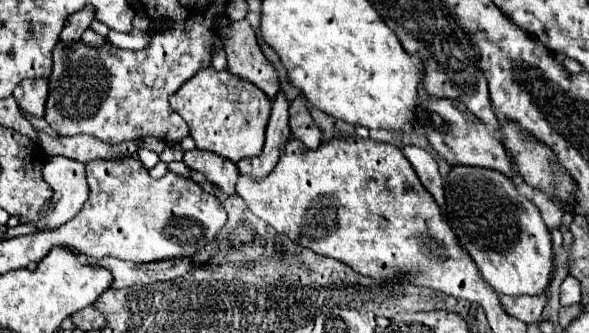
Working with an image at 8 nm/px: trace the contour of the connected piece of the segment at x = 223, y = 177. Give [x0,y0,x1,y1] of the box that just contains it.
[184,149,240,195]

